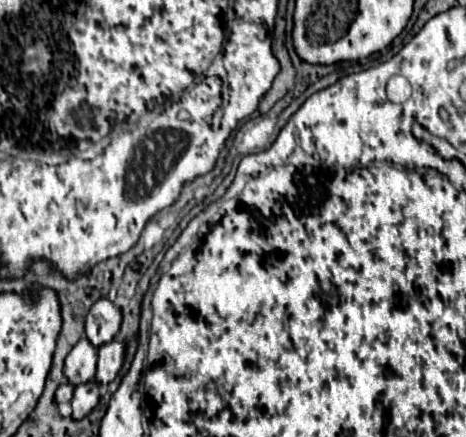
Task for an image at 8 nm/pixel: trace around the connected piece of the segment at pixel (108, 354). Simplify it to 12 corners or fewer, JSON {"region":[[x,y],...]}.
{"region":[[124,343],[98,349],[96,381],[108,385],[124,361]]}

